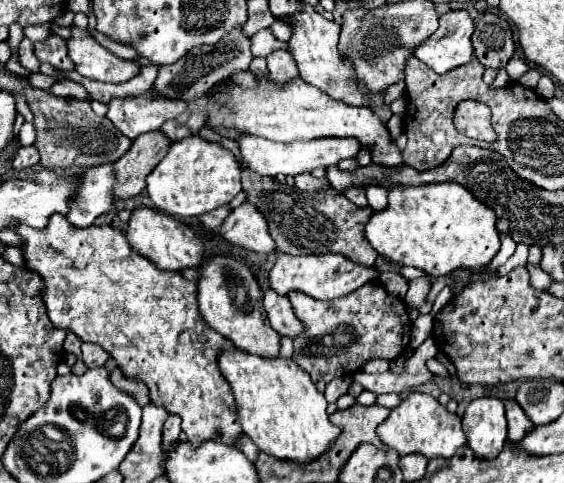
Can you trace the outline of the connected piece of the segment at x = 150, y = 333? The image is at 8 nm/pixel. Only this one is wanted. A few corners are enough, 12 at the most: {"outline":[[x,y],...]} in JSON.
{"outline":[[21,226],[55,326],[193,450],[243,434],[195,282],[111,226]]}

